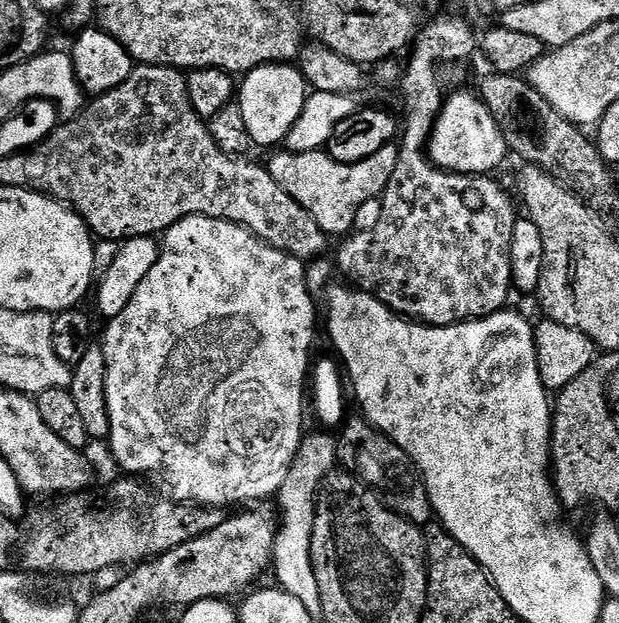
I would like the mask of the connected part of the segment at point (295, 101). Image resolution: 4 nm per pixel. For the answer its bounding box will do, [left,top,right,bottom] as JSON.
[236,64,308,147]

